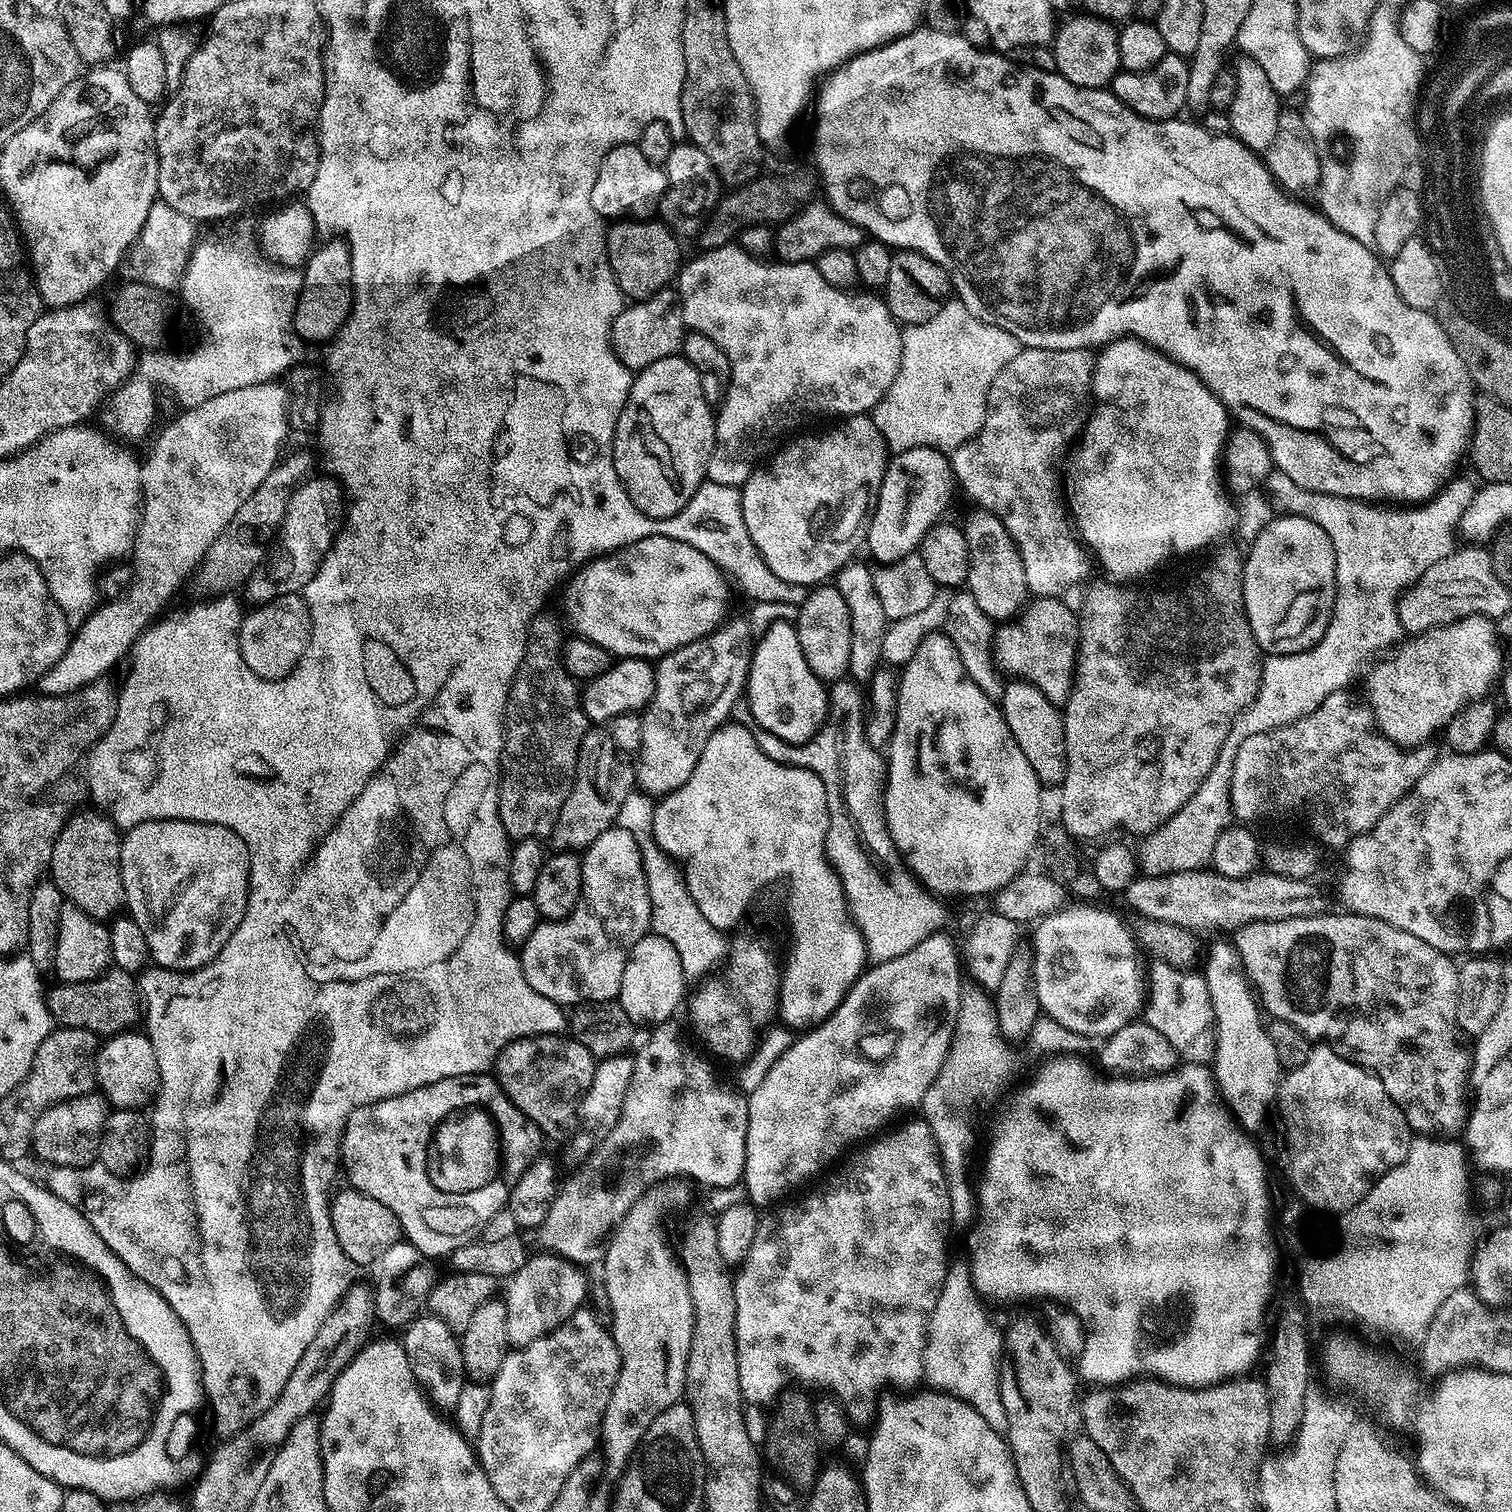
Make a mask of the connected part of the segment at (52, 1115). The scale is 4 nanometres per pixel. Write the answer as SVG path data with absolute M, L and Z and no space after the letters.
M96 1090L50 1106L34 1125L31 1151L45 1160L45 1165L57 1168L84 1168L97 1163L109 1111L108 1101Z

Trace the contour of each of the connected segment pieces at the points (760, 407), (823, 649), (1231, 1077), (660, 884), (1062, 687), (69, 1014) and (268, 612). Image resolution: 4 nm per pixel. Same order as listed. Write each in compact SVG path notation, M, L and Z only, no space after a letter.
M735 243L715 248L709 252L701 251L699 255L694 257L689 264L687 261L678 273L680 309L684 315L685 325L691 331L706 334L706 338L710 338L714 342L718 342L718 346L722 346L726 358L730 358L730 370L732 371L726 385L728 393L724 396L724 405L718 408L715 413L716 445L710 454L707 479L713 484L740 488L750 478L750 474L761 461L771 457L781 447L785 437L792 434L787 434L787 432L802 427L807 420L820 420L823 416L847 418L871 413L877 402L886 394L886 390L890 390L890 386L900 369L900 363L902 362L902 328L890 314L888 305L884 303L879 295L868 290L860 290L860 293L855 296L852 290L830 286L830 282L826 282L826 278L822 278L822 274L818 274L815 263L785 264L783 262L771 262L772 264L767 264L769 262L767 259L757 258L748 252L743 252Z
M825 582L809 591L806 602L798 605L797 612L800 613L794 617L794 623L798 646L802 646L810 670L825 682L845 679L850 662L850 609L846 606L846 598L842 598L831 583Z
M1214 941L1208 948L1202 975L1213 1003L1216 1032L1214 1075L1218 1096L1237 1125L1245 1132L1255 1134L1267 1122L1268 1111L1271 1108L1273 1111L1276 1095L1280 1092L1282 1069L1278 1062L1278 1050L1274 1050L1274 1042L1270 1042L1268 1024L1235 943Z
M634 790L627 796L625 802L622 802L622 809L618 812L618 818L615 825L624 830L628 830L634 835L634 840L638 842L640 853L644 859L644 873L646 874L646 886L650 894L650 906L652 907L652 927L651 931L666 938L675 950L678 950L679 961L682 962L682 970L688 982L703 981L709 977L714 968L720 964L723 965L730 955L730 943L723 931L714 926L710 926L710 922L706 922L706 918L702 918L702 910L698 910L698 906L694 902L694 898L690 898L688 887L684 881L684 874L680 870L679 864L670 856L666 856L665 852L657 846L656 840L653 838L653 810L655 805L651 797L647 793Z
M1042 596L1033 599L1018 619L1004 622L995 629L995 661L1009 677L1028 681L1038 686L1046 698L1057 706L1063 706L1072 693L1072 682L1076 678L1076 653L1080 646L1080 621L1074 608L1063 604L1063 599L1054 596Z
M109 967L98 978L86 982L56 982L53 985L46 992L48 1012L61 1028L81 1028L107 1038L129 1031L135 1025L132 1023L141 1019L142 1001L137 977L121 968Z
M297 594L291 599L282 600L278 597L268 600L262 605L253 607L253 609L253 612L250 613L249 611L239 624L240 652L243 661L248 660L248 664L251 664L256 672L264 676L278 676L287 672L288 668L292 667L292 661L296 660L296 656L299 656L301 649L305 648L305 643L312 637L308 601L304 599L303 595Z

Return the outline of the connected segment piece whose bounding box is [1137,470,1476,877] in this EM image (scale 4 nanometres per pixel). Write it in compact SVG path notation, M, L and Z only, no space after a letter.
M1275 470L1271 472L1266 481L1266 488L1272 491L1271 503L1281 513L1310 518L1310 522L1318 522L1318 526L1322 526L1322 530L1330 534L1330 546L1334 546L1336 555L1336 601L1332 607L1332 617L1322 638L1313 648L1285 656L1269 655L1261 663L1258 694L1254 702L1247 704L1242 714L1234 718L1226 734L1226 742L1222 742L1222 750L1218 750L1218 758L1214 758L1214 766L1210 766L1210 774L1202 778L1202 786L1198 786L1194 794L1190 794L1190 802L1183 804L1166 823L1141 839L1144 841L1141 842L1140 848L1138 847L1137 865L1143 875L1160 877L1174 872L1205 869L1212 861L1214 845L1218 843L1218 834L1225 832L1234 820L1230 802L1230 782L1234 778L1234 758L1238 758L1238 750L1242 742L1246 742L1246 738L1254 734L1262 734L1278 726L1286 726L1318 710L1318 706L1322 706L1322 702L1326 702L1330 694L1345 691L1352 686L1348 684L1355 682L1356 675L1360 671L1363 673L1377 657L1395 649L1401 643L1405 635L1405 630L1400 624L1401 597L1413 584L1420 581L1426 570L1430 570L1430 566L1442 562L1442 558L1456 551L1460 520L1476 497L1474 484L1468 480L1456 479L1449 479L1448 483L1431 499L1426 499L1415 506L1385 506L1380 502L1351 500L1345 496L1306 490L1306 486L1298 486L1298 482L1293 482L1287 474Z

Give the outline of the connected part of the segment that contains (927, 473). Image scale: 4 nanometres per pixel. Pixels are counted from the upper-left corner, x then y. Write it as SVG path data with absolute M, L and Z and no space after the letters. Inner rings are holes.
M915 448L895 453L889 459L868 521L866 552L868 548L869 554L877 560L875 563L885 566L913 555L928 531L945 519L944 511L952 500L952 488L952 462L945 453L936 448Z

